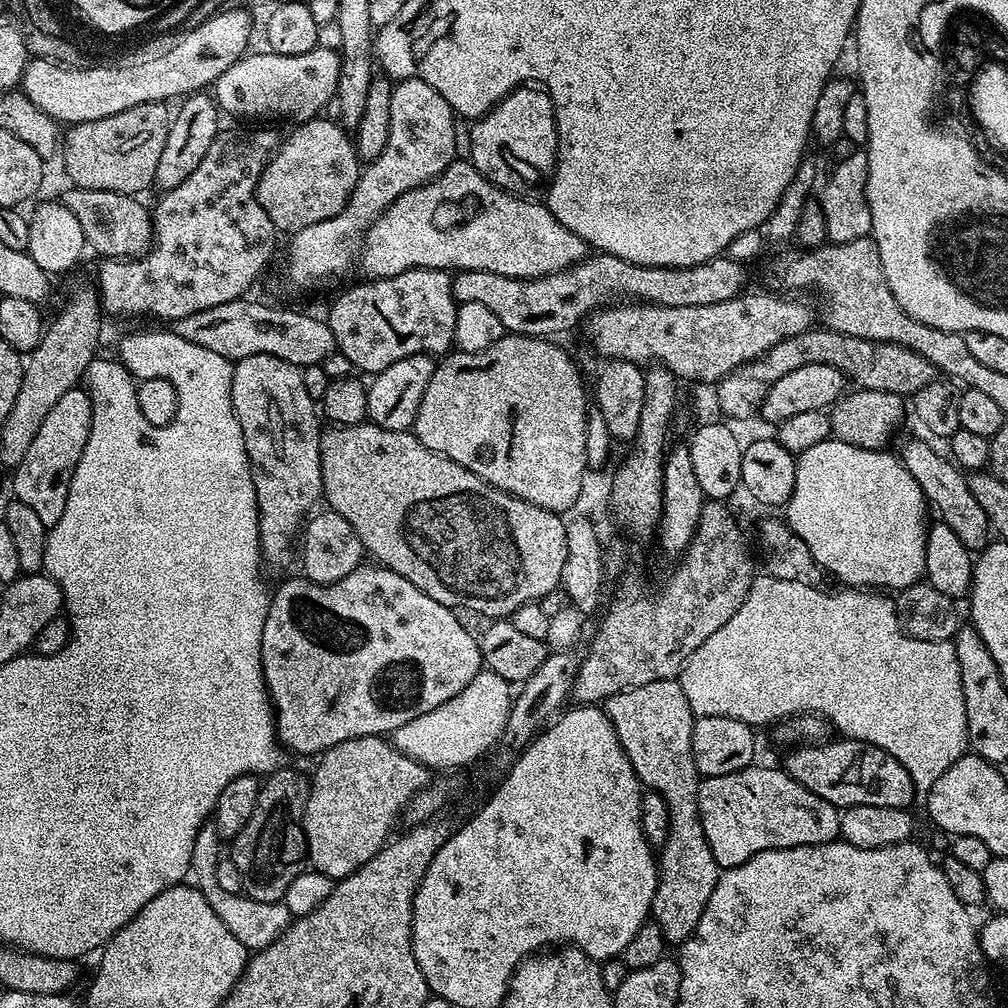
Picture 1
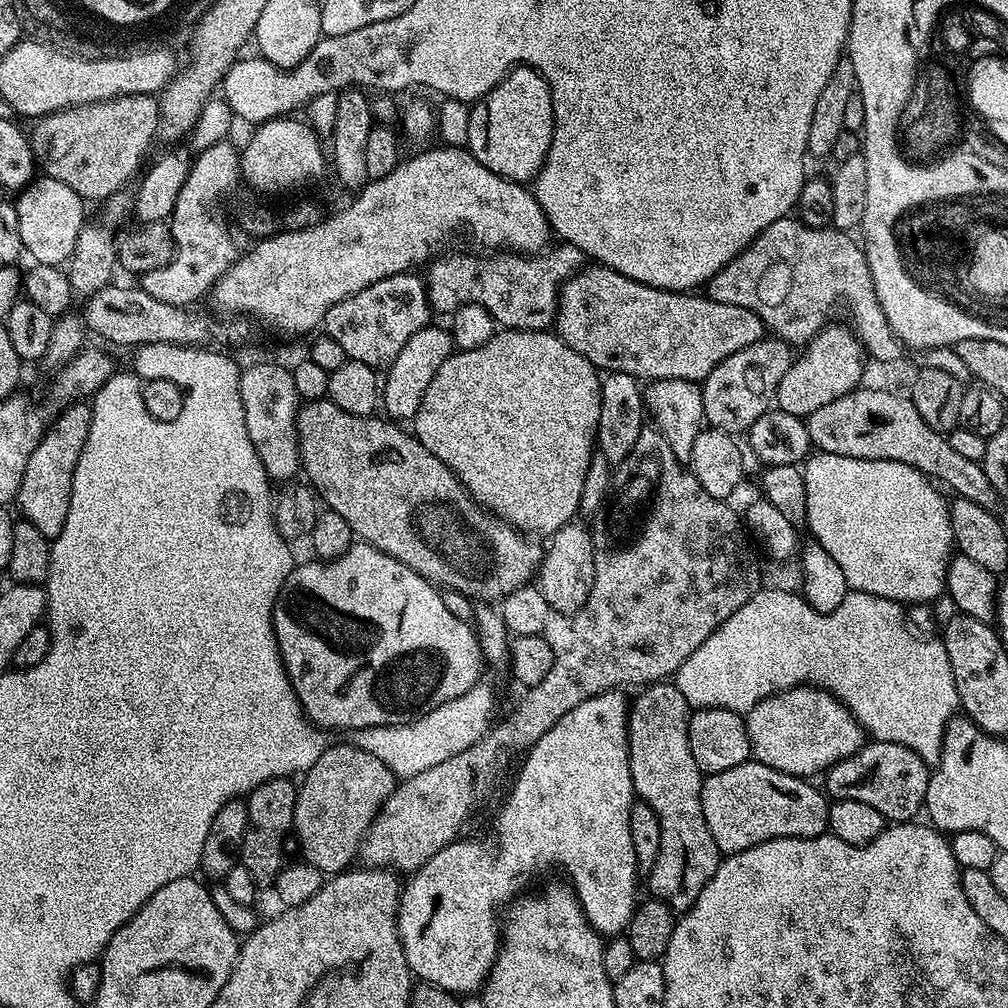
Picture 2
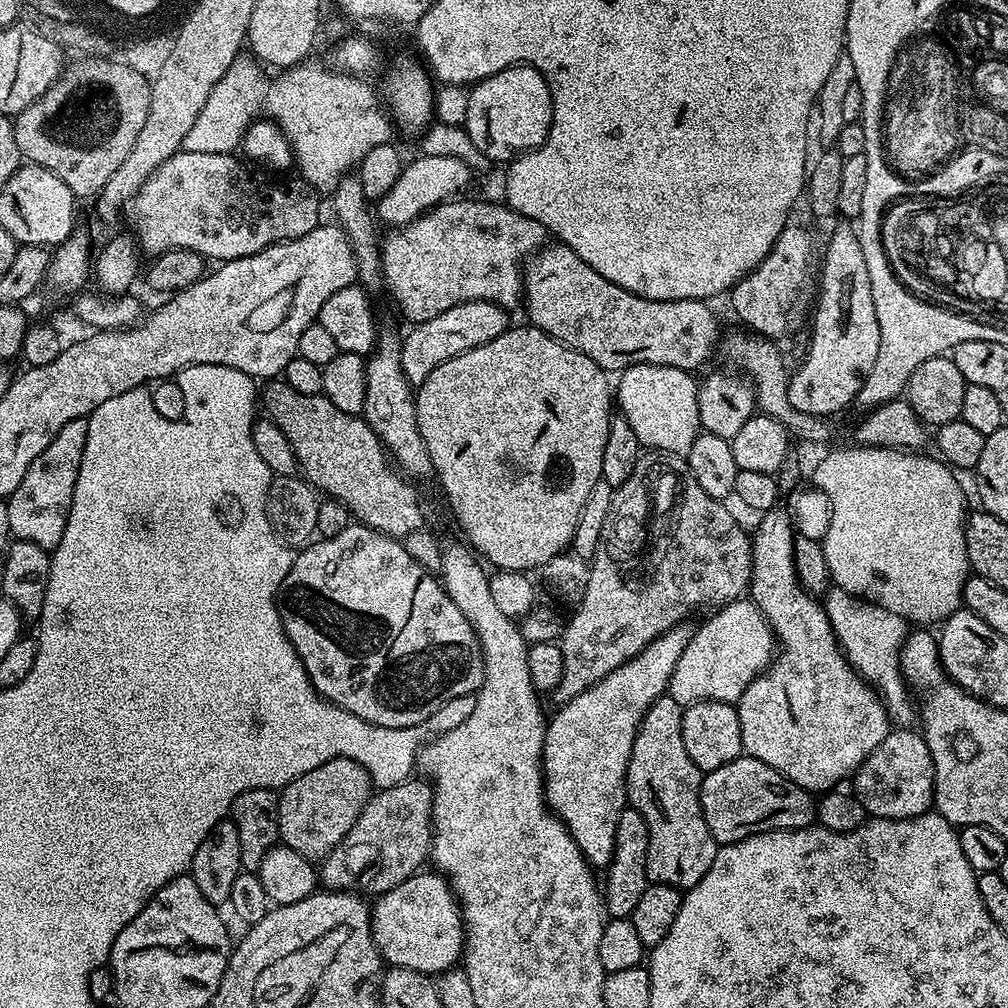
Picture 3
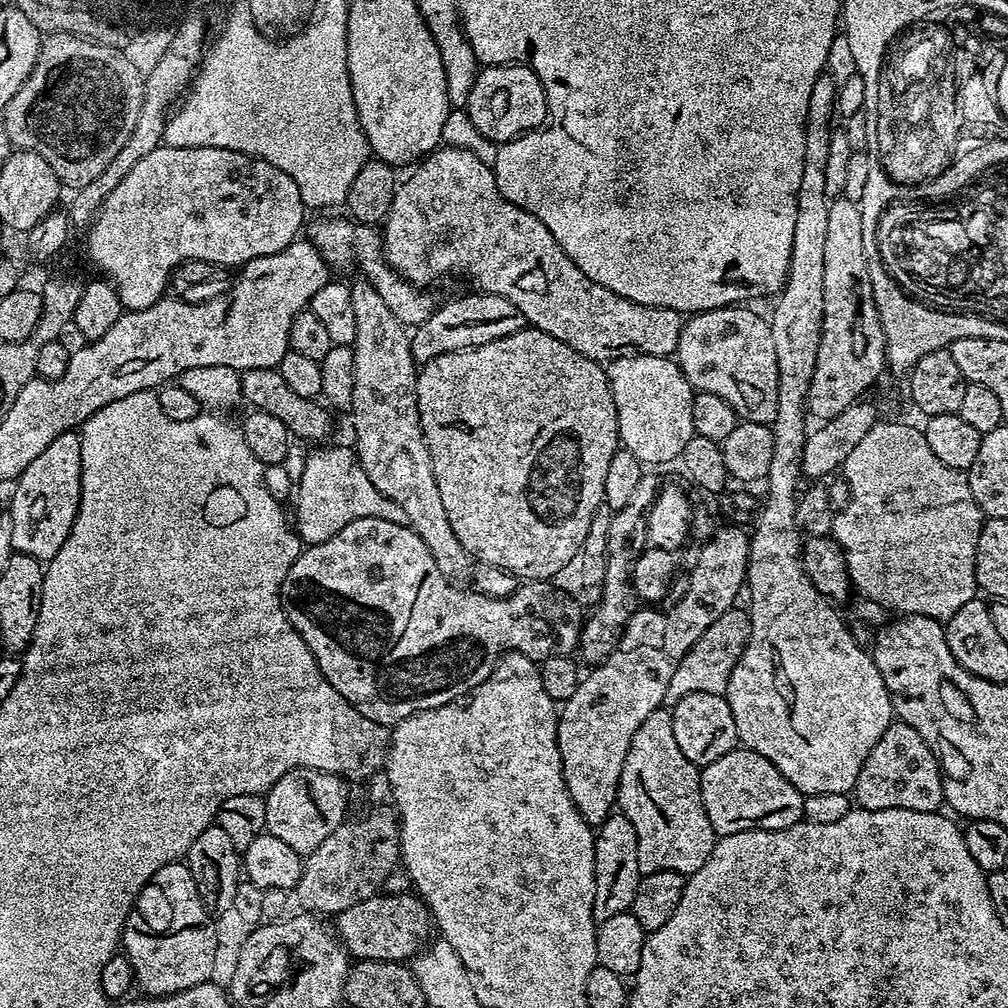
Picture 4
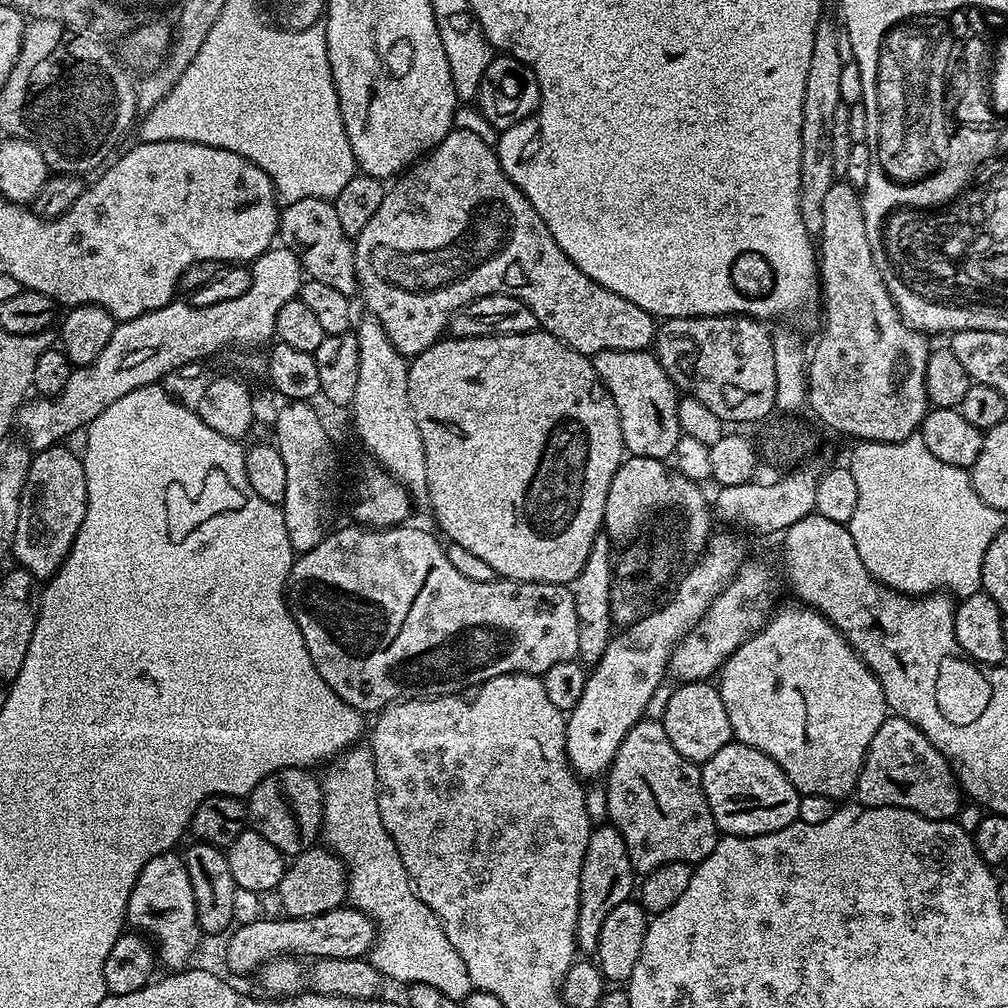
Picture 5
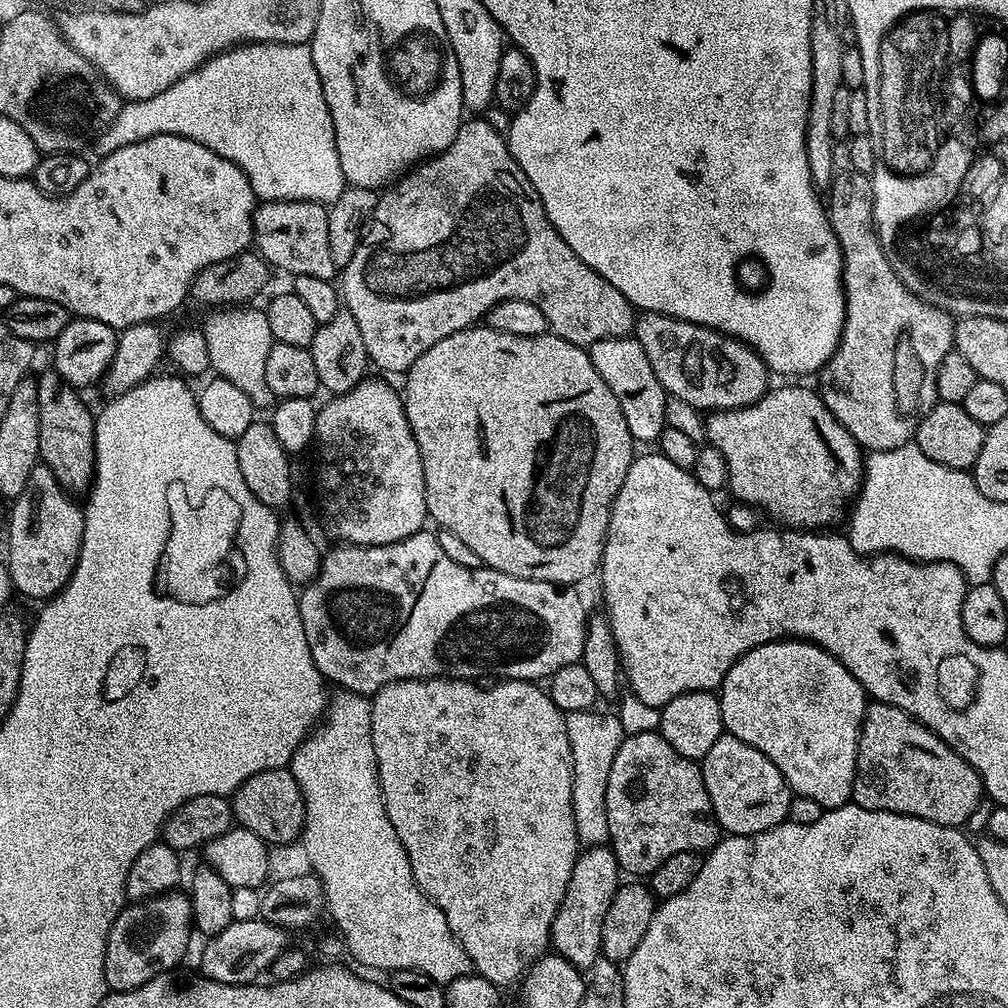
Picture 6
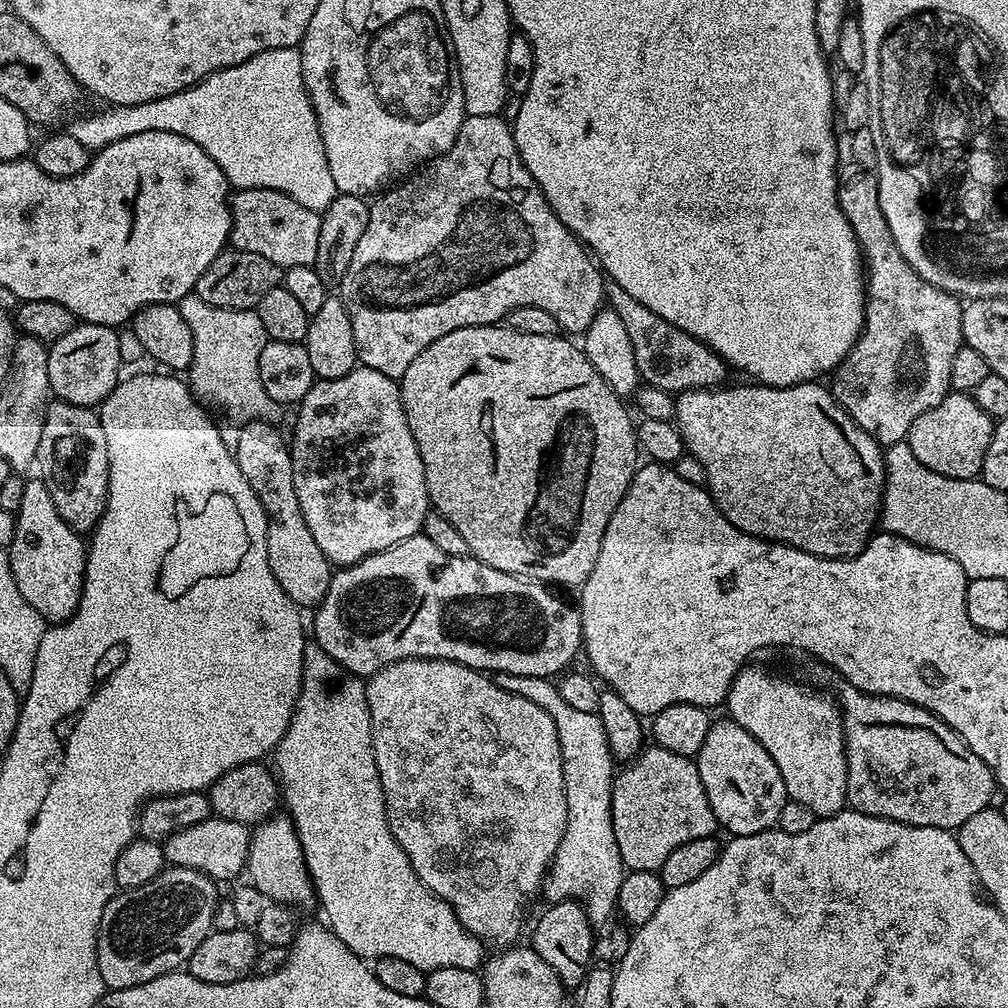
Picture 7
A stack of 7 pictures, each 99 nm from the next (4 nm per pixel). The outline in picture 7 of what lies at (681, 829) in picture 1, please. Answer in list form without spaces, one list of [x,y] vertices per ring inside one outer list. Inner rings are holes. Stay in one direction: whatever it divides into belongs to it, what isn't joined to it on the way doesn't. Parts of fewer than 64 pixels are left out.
[[[648,746],[635,760],[621,768],[624,769],[621,772],[619,769],[612,781],[612,821],[618,854],[622,854],[622,862],[628,872],[646,870],[659,873],[662,862],[666,862],[678,846],[686,846],[686,842],[694,842],[694,838],[706,838],[717,831],[716,815],[706,798],[706,790],[693,757],[674,754],[674,750],[659,746]]]

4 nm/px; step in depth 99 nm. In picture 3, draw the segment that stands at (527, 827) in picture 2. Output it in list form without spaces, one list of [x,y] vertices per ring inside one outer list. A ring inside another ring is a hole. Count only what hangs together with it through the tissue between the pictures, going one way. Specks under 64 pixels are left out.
[[[682,623],[666,630],[634,658],[622,662],[618,670],[606,674],[606,678],[590,686],[590,690],[578,694],[567,704],[559,705],[555,709],[556,717],[547,721],[544,730],[544,798],[557,818],[567,826],[568,833],[593,869],[607,869],[612,861],[618,818],[626,807],[630,750],[634,746],[634,738],[642,718],[653,702],[668,691],[670,674],[674,674],[674,666],[678,666],[678,658],[682,658],[682,650],[686,650],[693,634],[693,629],[688,627],[687,623]],[[421,870],[390,891],[379,893],[375,900],[370,908],[372,937],[381,957],[391,967],[439,974],[461,963],[464,918],[448,881],[439,872]]]

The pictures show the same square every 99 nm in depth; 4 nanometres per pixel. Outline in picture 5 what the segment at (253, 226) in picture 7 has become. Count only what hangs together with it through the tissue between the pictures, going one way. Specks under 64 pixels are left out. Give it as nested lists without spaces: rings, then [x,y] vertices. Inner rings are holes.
[[[302,198],[293,204],[284,204],[280,210],[278,240],[300,260],[301,269],[311,279],[331,286],[351,297],[357,293],[355,245],[341,230],[338,212],[332,200]]]

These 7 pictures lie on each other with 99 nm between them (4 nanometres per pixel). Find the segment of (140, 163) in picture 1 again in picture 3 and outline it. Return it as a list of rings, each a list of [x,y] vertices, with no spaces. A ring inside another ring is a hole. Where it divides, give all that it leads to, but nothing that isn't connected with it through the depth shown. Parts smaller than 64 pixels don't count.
[[[85,55],[73,60],[46,94],[15,117],[14,127],[25,161],[58,174],[73,196],[92,198],[110,182],[110,174],[126,162],[126,154],[130,154],[146,123],[152,85],[130,66],[102,57]]]

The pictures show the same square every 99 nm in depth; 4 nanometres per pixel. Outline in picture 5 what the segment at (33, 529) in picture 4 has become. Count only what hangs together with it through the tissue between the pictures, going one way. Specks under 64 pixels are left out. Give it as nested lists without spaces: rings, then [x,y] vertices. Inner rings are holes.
[[[57,442],[50,448],[39,449],[30,462],[30,474],[26,474],[26,486],[22,490],[22,510],[18,510],[18,530],[14,534],[11,555],[16,556],[15,563],[37,578],[51,578],[62,566],[72,548],[74,538],[82,526],[82,518],[86,518],[88,491],[86,490],[86,474],[84,461],[63,443]]]

